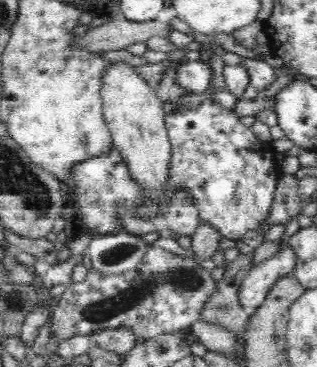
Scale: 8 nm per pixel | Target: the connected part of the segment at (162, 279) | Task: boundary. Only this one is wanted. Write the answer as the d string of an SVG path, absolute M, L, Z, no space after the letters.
M151 246L141 264L129 272L105 275L96 270L89 270L86 278L80 283L68 284L54 307L52 330L59 339L113 328L128 328L142 339L157 338L161 334L187 329L197 321L204 304L217 285L219 282L211 277L210 266L197 264L193 257L177 256Z

